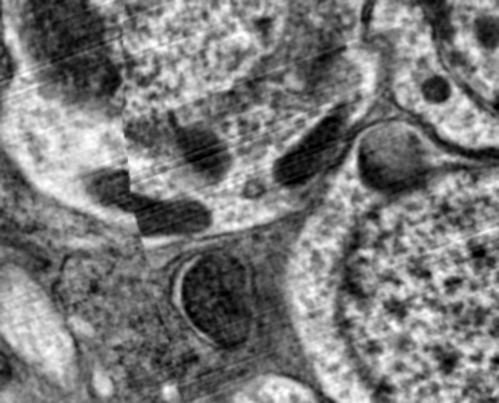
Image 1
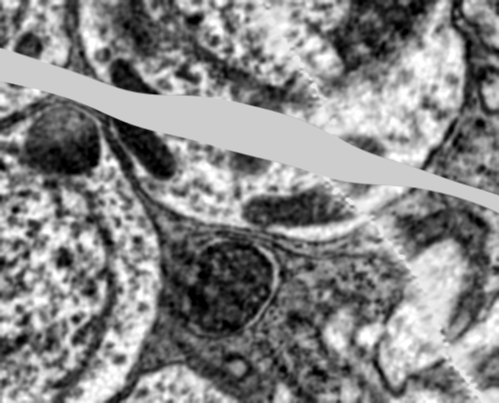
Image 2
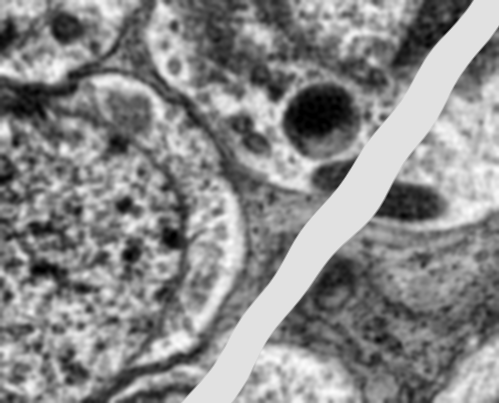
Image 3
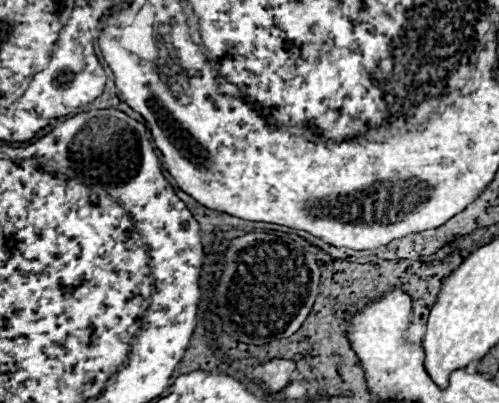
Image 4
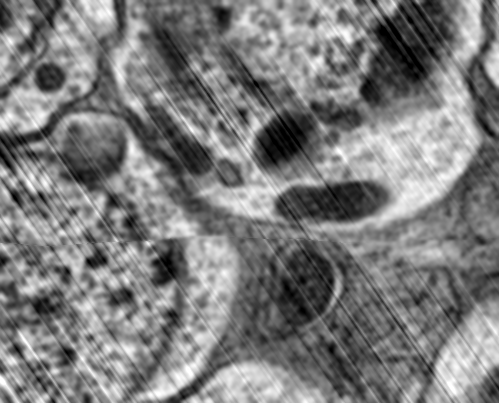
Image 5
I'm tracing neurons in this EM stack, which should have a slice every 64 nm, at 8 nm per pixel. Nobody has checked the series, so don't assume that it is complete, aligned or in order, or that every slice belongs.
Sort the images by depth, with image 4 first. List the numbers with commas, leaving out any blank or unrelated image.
4, 2, 1, 5, 3

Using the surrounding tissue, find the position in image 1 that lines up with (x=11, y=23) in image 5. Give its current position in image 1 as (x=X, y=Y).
(x=474, y=34)

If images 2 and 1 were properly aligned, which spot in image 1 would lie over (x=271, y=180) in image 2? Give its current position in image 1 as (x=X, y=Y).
(x=181, y=184)

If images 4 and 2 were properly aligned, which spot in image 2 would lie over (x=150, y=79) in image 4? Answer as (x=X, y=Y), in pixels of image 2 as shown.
(x=114, y=48)

